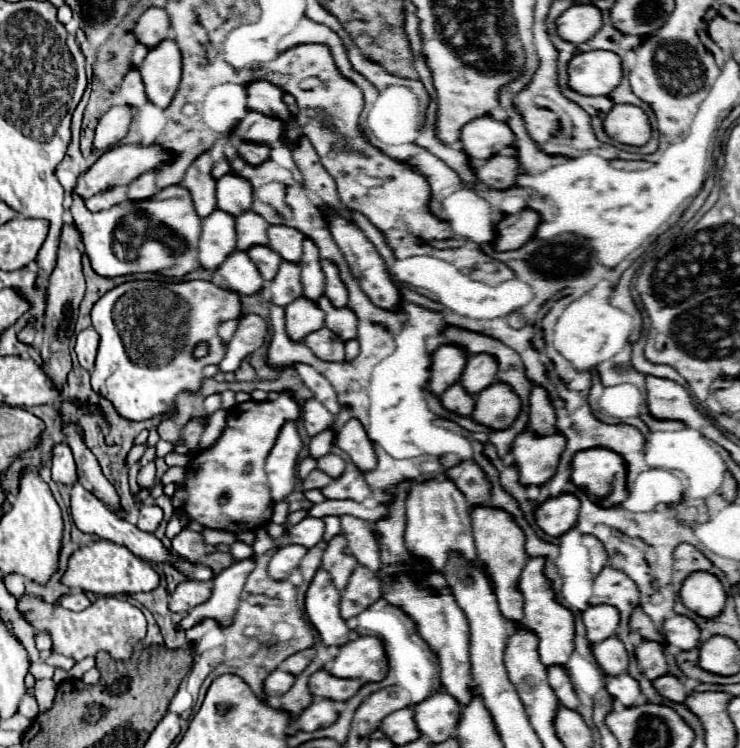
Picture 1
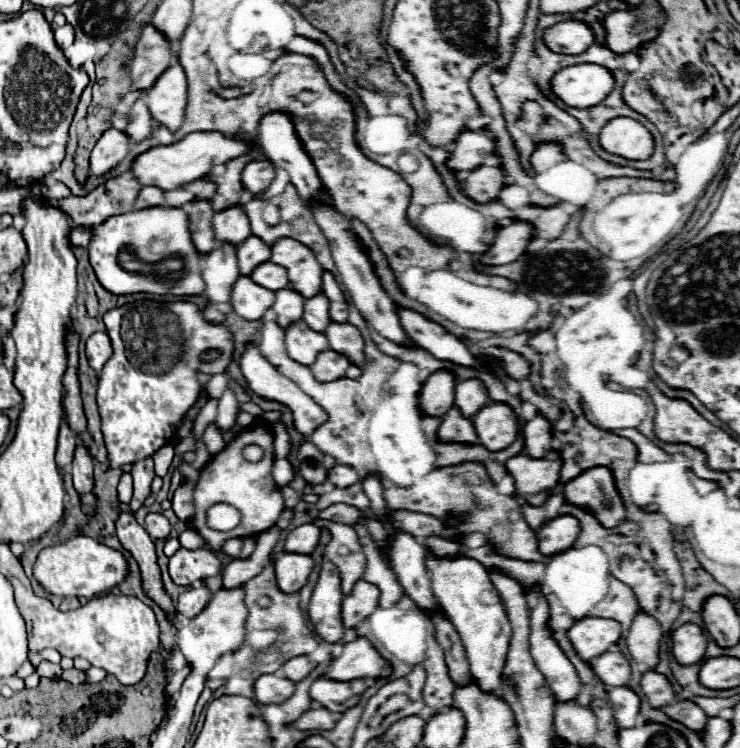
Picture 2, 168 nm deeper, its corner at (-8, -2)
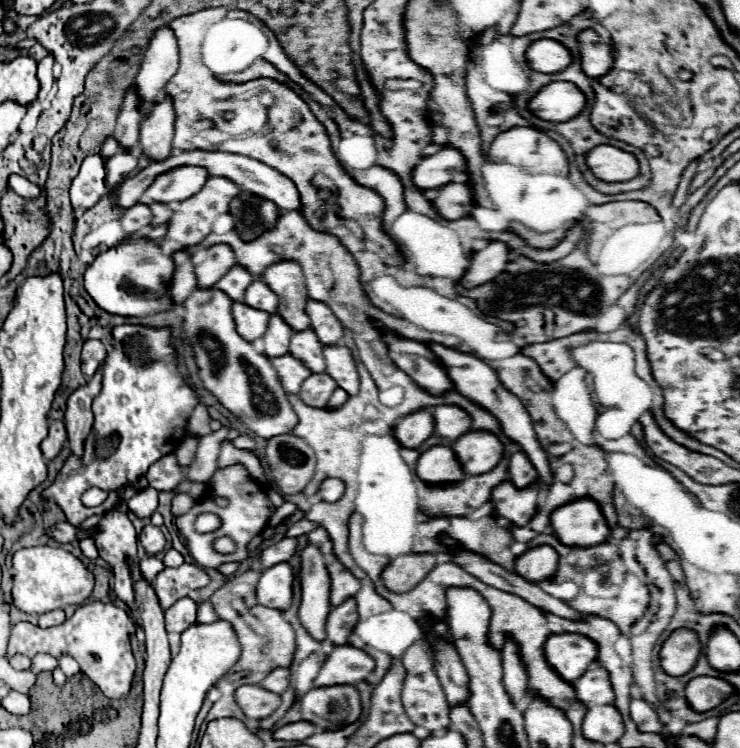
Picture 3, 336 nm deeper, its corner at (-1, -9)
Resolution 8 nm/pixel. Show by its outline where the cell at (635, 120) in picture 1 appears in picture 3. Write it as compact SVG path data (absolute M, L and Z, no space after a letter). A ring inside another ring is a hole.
M596 146L588 152L586 164L604 182L624 182L638 174L636 158L616 146Z

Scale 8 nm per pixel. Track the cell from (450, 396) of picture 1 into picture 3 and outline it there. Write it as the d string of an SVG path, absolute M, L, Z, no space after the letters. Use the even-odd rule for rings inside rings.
M432 446L430 450L422 452L416 466L416 474L428 486L456 484L466 478L464 470L460 468L460 462L448 446Z

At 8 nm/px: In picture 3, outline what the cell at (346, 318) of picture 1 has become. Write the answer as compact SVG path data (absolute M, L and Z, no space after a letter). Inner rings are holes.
M336 344L336 348L324 348L324 358L326 358L326 374L332 376L338 388L346 390L348 396L356 396L360 382L350 350L342 344Z

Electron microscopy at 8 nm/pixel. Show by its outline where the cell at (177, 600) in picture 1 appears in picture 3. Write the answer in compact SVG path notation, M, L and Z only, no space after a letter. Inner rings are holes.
M182 598L178 600L174 606L170 606L164 612L164 620L166 620L166 630L168 632L178 632L182 634L186 628L190 628L196 620L196 602L190 598Z

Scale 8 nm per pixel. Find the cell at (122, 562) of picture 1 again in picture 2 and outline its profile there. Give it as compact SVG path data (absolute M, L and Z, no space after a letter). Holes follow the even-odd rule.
M77 535L65 543L43 549L37 557L33 575L45 587L47 593L61 597L75 595L75 597L93 599L113 591L119 583L123 583L129 575L129 563L121 551L111 549L93 537Z

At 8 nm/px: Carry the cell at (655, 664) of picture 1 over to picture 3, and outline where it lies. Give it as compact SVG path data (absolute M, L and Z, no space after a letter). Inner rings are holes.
M634 698L630 702L630 716L640 732L660 732L664 728L654 706L648 704L644 698Z

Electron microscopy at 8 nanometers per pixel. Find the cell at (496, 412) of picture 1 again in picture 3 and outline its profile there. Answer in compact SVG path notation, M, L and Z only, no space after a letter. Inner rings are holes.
M466 432L456 442L452 450L466 474L490 472L502 458L502 444L492 432Z

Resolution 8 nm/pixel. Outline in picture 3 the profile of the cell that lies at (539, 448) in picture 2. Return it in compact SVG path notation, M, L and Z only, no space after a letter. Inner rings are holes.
M520 450L512 454L508 464L508 474L510 474L510 482L520 490L536 480L536 470L532 468L532 464L528 464L528 456L524 456L524 452Z

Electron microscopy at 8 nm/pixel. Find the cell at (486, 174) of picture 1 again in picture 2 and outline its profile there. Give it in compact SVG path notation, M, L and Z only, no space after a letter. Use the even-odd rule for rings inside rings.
M477 167L469 173L469 177L463 181L463 191L475 199L477 203L489 203L499 197L501 189L505 187L505 173L503 167Z

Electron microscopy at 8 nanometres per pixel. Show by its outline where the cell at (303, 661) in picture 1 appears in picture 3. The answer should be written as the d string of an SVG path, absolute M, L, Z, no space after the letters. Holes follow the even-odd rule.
M276 668L272 670L262 682L260 686L270 690L270 692L276 692L276 694L282 694L290 684L290 670L288 668Z

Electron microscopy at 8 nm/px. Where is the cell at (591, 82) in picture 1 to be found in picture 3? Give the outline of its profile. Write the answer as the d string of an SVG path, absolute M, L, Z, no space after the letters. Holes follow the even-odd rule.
M552 82L528 102L528 110L546 122L566 122L574 118L584 104L584 94L574 84Z

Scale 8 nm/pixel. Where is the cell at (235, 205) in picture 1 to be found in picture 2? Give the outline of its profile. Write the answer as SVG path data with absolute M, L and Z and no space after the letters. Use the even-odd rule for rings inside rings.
M233 205L223 211L217 211L213 217L213 229L217 241L231 241L233 245L239 245L251 235L249 217L243 205Z

